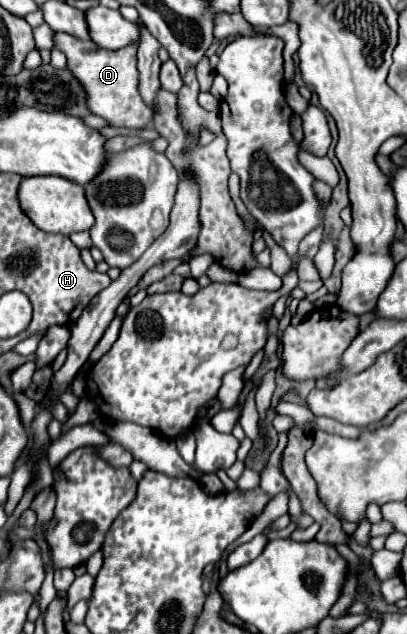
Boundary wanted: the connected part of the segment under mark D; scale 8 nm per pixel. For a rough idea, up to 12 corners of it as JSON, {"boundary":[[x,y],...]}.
{"boundary":[[56,33],[88,107],[140,129],[152,111],[138,93],[136,45],[110,51]]}

